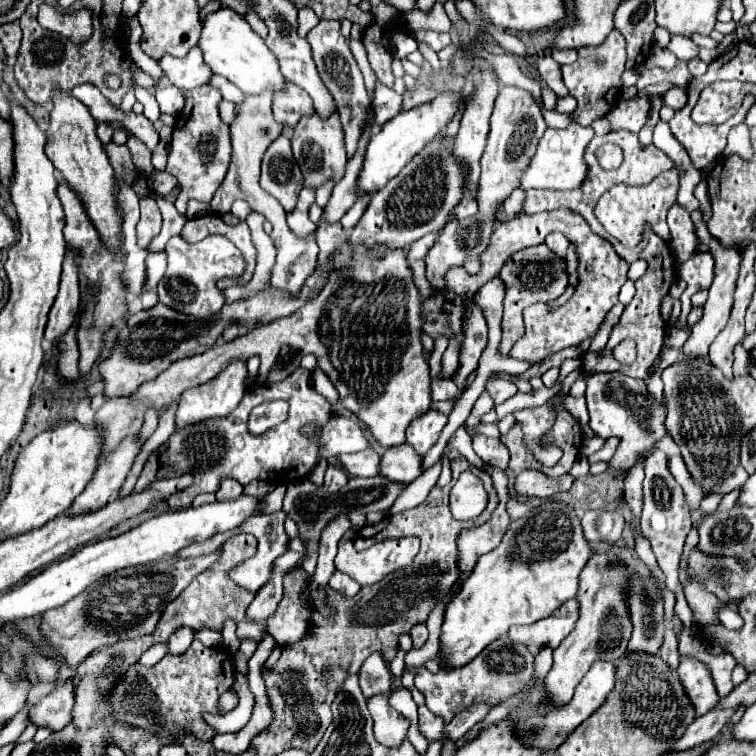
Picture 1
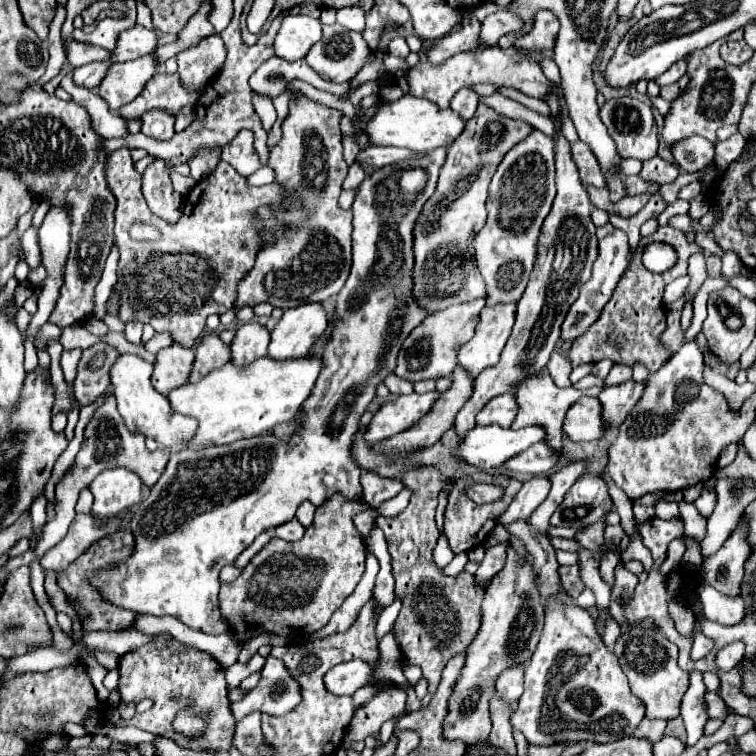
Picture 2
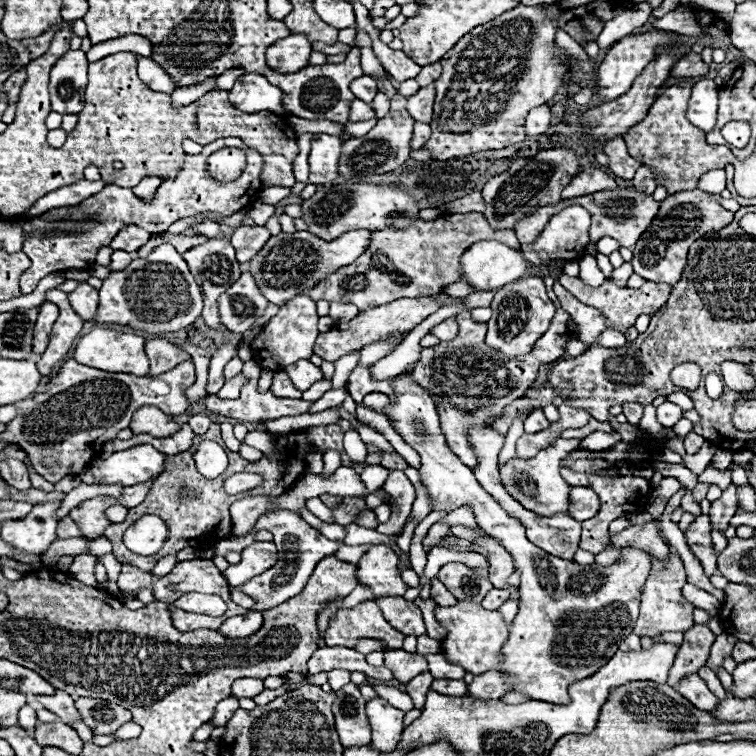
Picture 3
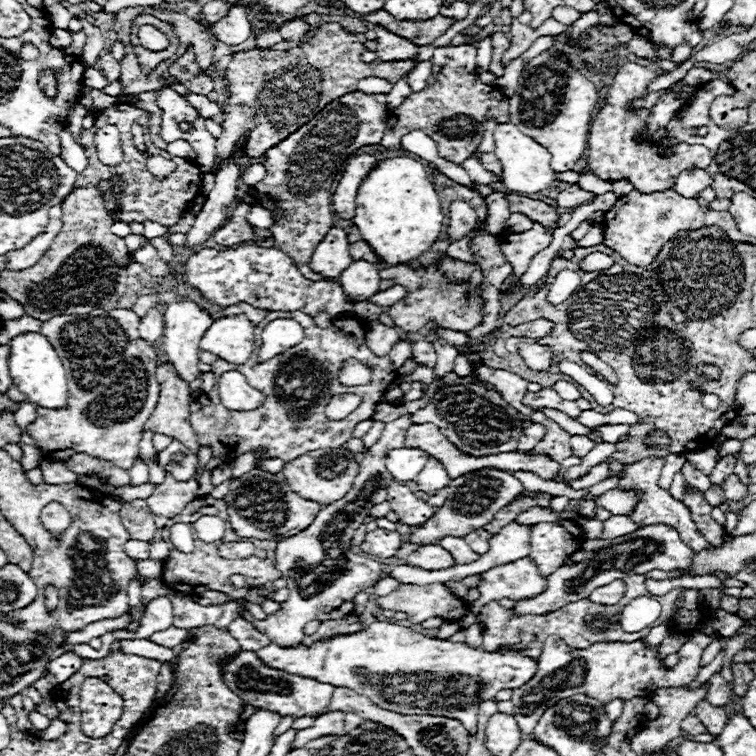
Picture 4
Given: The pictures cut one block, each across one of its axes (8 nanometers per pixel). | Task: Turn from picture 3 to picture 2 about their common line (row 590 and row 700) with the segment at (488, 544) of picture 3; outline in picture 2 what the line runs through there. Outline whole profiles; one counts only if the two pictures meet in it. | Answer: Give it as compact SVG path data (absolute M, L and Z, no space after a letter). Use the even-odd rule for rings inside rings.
M516 664L512 668L506 668L496 680L496 690L504 694L510 702L516 702L522 696L524 670L526 670L526 664Z

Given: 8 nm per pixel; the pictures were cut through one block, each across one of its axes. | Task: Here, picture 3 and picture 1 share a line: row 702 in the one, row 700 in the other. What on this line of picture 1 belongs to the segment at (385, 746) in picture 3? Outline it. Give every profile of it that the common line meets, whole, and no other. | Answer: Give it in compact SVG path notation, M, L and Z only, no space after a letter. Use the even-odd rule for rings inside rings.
M390 692L370 696L370 698L368 698L368 710L370 710L372 718L374 718L374 736L376 736L376 740L378 740L380 744L384 744L384 746L398 746L398 742L402 742L402 740L406 738L410 720L404 718L402 714L398 714L394 708L390 708L388 696L390 696Z

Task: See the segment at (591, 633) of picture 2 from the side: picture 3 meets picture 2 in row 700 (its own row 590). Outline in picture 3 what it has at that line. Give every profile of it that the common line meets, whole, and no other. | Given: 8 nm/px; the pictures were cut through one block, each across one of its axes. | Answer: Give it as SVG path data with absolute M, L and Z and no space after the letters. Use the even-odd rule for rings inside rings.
M408 372L394 376L392 382L396 398L390 400L380 414L384 414L402 440L418 452L420 482L432 498L432 510L470 506L476 524L512 554L514 566L520 572L520 612L510 626L508 642L500 650L502 662L496 670L508 676L508 684L514 692L530 700L568 704L568 686L596 674L632 632L634 620L638 618L642 582L646 582L652 566L650 556L638 548L622 548L622 558L610 566L580 566L574 560L556 558L530 544L524 526L486 494L472 470L446 446L434 398L430 398L418 382L408 378Z

